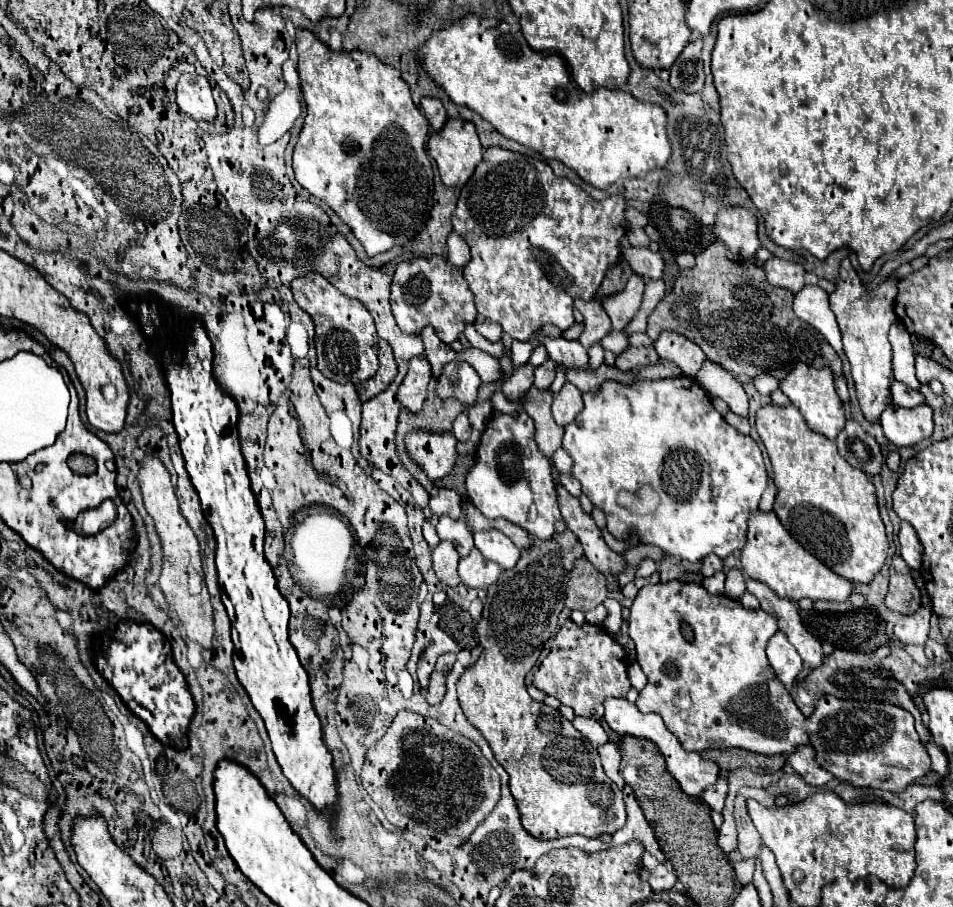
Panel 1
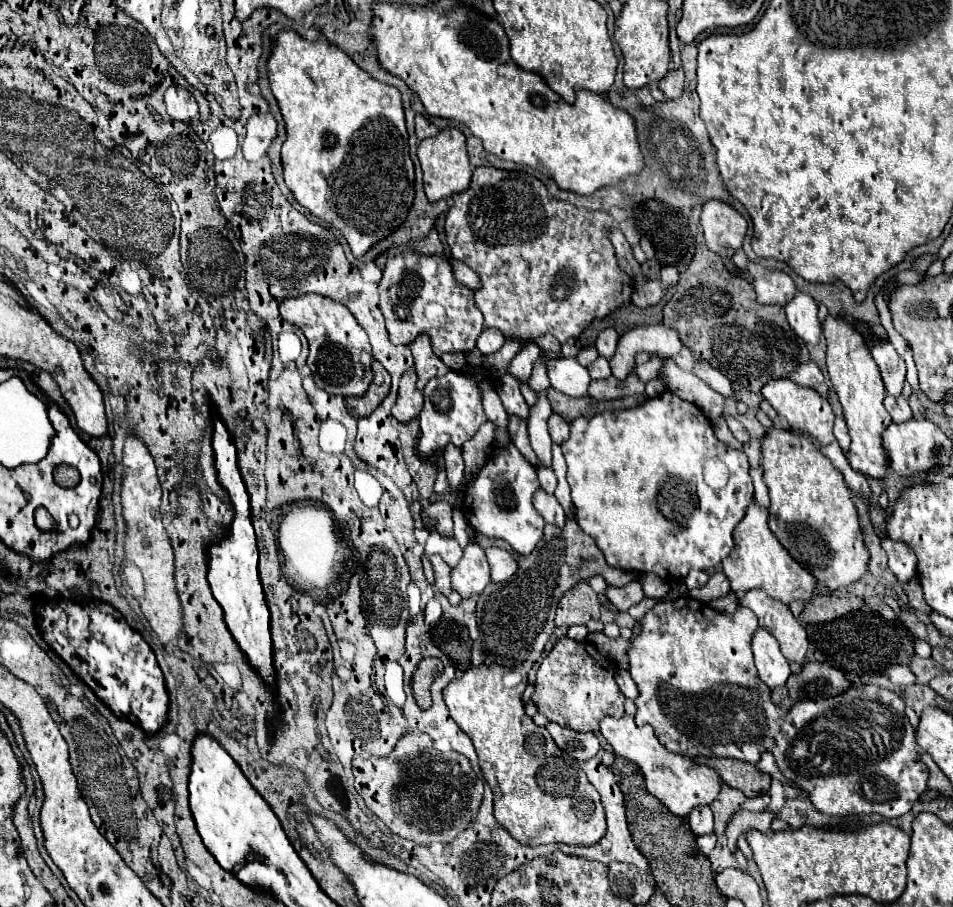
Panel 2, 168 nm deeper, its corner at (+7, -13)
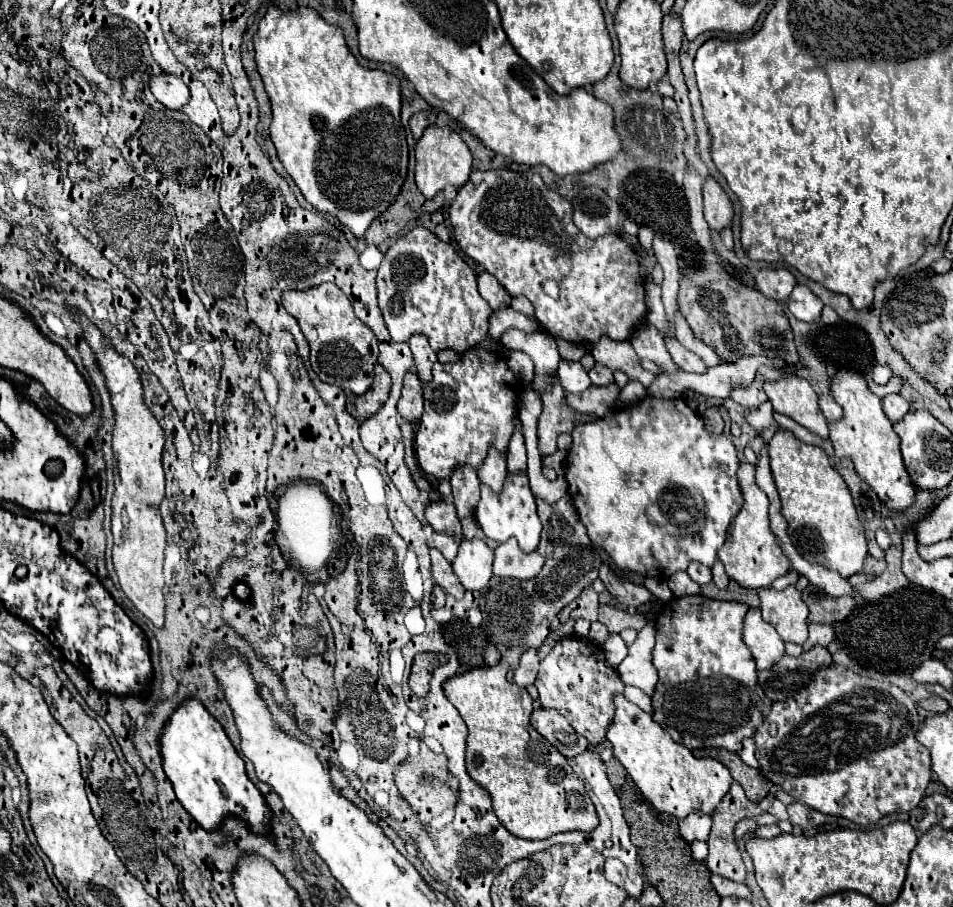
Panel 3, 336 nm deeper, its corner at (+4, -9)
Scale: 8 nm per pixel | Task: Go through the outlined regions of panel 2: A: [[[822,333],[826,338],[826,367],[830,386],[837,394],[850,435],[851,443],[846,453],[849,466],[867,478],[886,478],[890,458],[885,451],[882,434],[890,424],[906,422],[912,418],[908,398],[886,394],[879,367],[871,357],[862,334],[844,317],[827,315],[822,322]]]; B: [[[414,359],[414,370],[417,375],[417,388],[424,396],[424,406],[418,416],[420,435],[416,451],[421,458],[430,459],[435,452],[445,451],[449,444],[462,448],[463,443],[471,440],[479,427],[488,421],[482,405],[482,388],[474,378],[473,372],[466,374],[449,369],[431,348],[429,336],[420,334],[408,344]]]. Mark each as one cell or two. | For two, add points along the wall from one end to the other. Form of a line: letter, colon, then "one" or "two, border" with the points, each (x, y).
A: two, border (886, 394), (883, 398), (883, 404), (892, 422)
B: two, border (450, 369), (443, 375), (431, 378), (422, 390)

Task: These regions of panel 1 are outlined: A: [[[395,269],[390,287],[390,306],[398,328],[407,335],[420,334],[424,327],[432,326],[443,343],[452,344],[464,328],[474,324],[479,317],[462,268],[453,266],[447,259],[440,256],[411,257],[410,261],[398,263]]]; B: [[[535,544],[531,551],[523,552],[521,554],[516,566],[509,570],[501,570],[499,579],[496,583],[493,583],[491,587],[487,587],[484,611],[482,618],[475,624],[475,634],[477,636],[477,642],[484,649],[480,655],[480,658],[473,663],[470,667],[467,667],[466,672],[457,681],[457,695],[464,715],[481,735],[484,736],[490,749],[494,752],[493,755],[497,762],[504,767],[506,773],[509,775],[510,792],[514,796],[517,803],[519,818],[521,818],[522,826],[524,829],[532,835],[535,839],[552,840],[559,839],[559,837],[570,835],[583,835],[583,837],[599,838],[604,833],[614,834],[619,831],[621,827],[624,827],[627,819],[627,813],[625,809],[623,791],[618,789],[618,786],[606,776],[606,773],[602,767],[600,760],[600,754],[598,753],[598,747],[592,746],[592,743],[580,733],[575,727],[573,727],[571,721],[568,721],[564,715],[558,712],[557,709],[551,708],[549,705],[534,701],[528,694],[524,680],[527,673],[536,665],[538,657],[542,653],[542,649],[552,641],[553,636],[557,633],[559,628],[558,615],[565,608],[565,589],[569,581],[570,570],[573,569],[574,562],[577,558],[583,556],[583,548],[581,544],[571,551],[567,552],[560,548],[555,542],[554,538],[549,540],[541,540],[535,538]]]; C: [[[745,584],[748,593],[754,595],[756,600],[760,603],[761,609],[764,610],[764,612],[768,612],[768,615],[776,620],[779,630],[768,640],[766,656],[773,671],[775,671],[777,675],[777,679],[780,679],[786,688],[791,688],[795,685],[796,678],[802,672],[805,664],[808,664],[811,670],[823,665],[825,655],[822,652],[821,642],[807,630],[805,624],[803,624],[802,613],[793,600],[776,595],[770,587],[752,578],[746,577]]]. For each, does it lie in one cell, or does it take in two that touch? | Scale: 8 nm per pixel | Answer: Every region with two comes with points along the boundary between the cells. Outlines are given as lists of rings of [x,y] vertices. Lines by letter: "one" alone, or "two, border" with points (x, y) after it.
A: one
B: one
C: two, border (778, 630), (785, 635), (795, 648), (804, 664)

